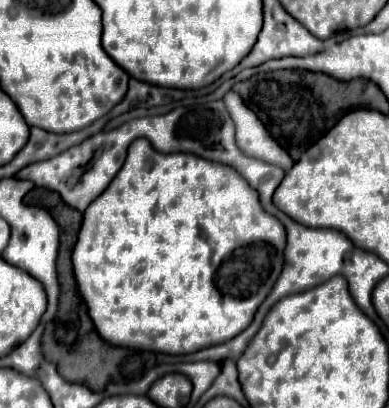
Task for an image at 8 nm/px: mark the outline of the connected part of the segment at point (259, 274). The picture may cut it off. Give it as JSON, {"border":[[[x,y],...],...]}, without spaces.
{"border":[[[137,138],[129,146],[127,160],[123,168],[117,172],[109,188],[89,204],[89,208],[83,214],[83,226],[79,230],[79,238],[73,250],[73,270],[77,278],[77,286],[81,296],[85,298],[89,306],[89,316],[99,332],[107,342],[115,346],[129,346],[129,344],[139,344],[139,346],[151,346],[157,348],[159,352],[165,354],[189,354],[197,352],[201,348],[221,344],[237,334],[241,334],[251,322],[261,306],[261,302],[267,298],[271,292],[281,268],[283,268],[283,250],[287,244],[287,230],[285,226],[269,212],[263,210],[257,192],[249,186],[247,180],[237,176],[235,168],[219,162],[205,160],[195,154],[179,152],[179,154],[161,154],[157,152],[147,138]]]}

